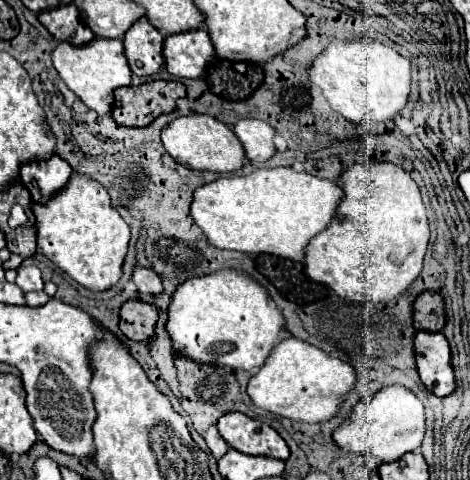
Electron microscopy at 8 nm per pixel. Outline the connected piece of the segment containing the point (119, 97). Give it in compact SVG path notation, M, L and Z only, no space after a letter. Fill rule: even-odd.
M147 82L141 86L117 88L113 118L121 126L149 126L157 116L175 110L175 102L185 96L181 82Z

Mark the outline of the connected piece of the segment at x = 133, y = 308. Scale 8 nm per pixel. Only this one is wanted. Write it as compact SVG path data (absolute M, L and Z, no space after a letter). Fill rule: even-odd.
M127 300L121 308L121 332L135 342L149 342L155 336L159 314L143 300Z

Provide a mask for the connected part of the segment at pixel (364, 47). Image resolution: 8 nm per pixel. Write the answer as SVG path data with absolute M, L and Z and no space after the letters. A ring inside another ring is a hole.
M377 40L333 42L313 60L309 78L323 90L335 112L349 122L369 126L373 122L393 120L407 104L411 92L411 62Z

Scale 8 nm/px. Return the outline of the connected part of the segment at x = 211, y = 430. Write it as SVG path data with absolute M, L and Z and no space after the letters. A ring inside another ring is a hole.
M211 424L207 428L207 432L203 434L203 440L207 442L207 448L211 450L211 454L219 460L225 452L227 452L227 442L221 438L219 430L217 430L217 424Z

